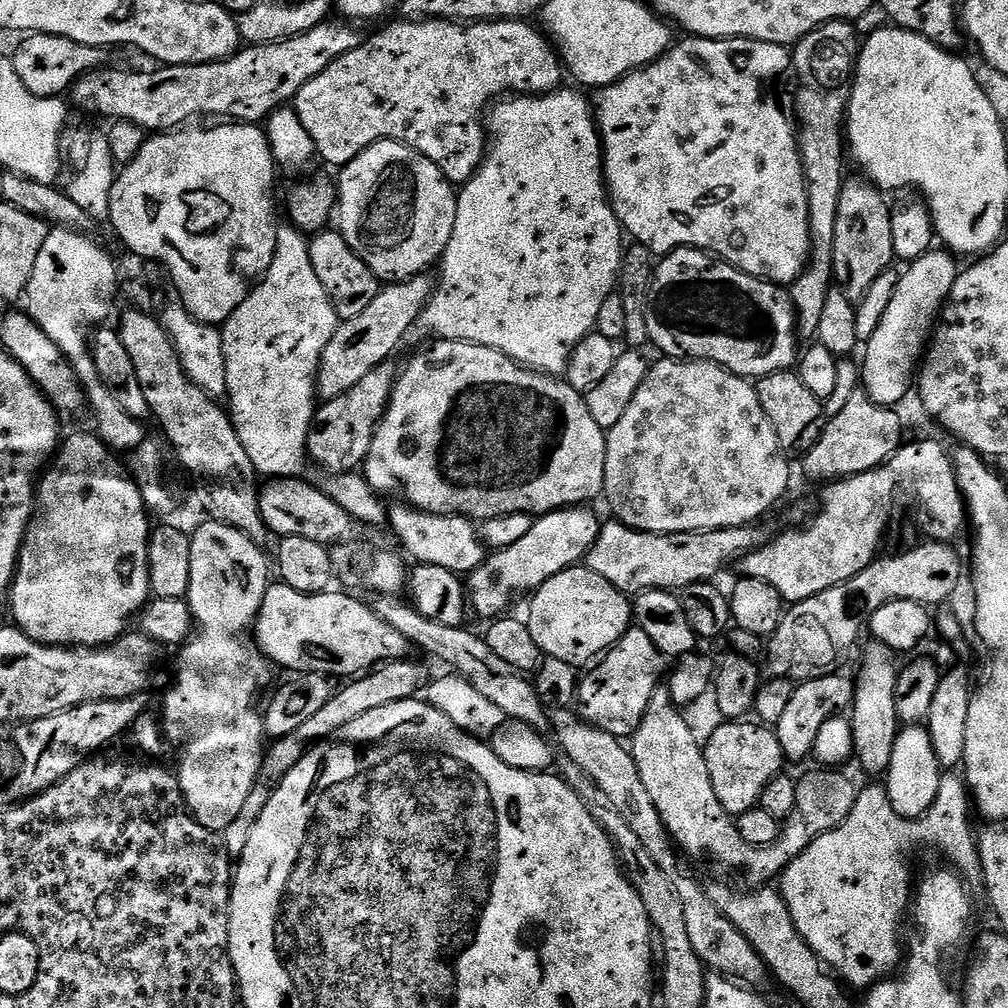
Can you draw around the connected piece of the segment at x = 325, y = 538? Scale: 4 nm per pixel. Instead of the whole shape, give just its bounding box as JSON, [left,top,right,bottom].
[259,478,338,546]

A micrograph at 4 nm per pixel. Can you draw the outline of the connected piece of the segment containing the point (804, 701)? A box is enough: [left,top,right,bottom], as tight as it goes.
[774,674,853,762]

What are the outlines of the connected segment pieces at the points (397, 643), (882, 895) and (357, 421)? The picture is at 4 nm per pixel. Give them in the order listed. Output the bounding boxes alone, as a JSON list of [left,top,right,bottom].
[[254,582,410,678],[778,770,984,990],[308,362,397,474]]

